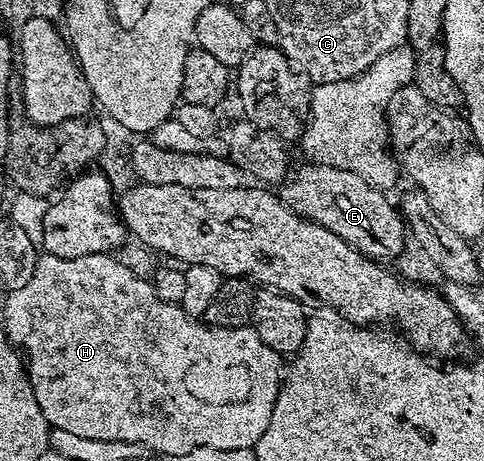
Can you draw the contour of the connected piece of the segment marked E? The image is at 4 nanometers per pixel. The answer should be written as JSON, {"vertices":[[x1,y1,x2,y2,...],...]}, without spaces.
{"vertices":[[306,164,291,173,281,183,280,199,283,205,300,217,312,220,340,236,354,250,375,260,394,258,408,246,404,222,399,211,389,202,383,191,377,190,368,180,344,168]]}

